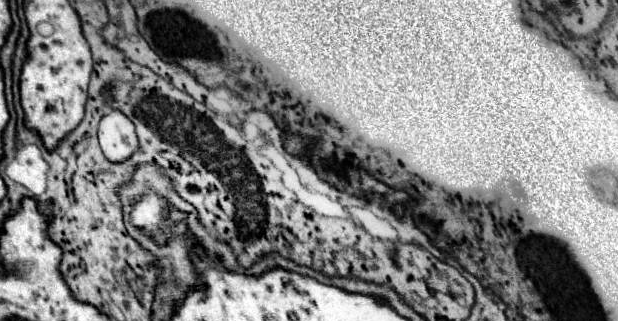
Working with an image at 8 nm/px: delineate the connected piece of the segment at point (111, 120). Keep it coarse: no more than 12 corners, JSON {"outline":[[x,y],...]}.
{"outline":[[108,111],[98,125],[106,159],[118,163],[138,149],[132,121]]}

